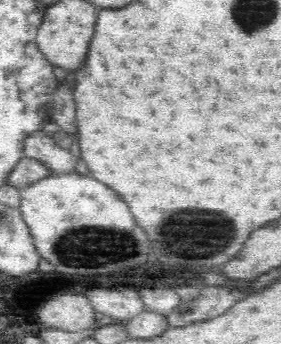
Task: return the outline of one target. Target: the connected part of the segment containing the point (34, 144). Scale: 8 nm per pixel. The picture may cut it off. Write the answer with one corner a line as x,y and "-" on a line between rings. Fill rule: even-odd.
44,130
31,131
24,139
24,156
45,163
54,173
70,173
81,167
79,159
66,149
60,148

